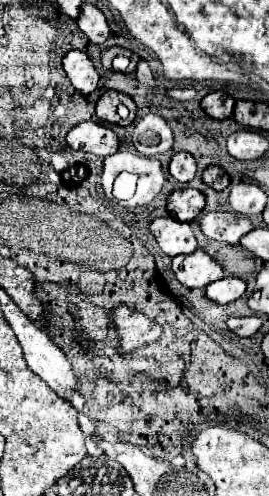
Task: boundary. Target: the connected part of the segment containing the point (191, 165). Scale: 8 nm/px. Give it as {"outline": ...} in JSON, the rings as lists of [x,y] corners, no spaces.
{"outline":[[[175,153],[171,159],[171,165],[169,165],[169,171],[179,183],[189,183],[195,177],[197,163],[195,163],[193,155],[189,155],[189,153]]]}

